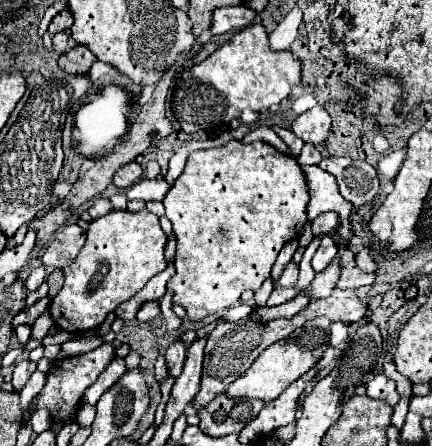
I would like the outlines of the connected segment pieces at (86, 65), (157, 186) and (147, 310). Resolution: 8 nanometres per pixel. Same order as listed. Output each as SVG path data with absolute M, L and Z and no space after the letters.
M75 45L73 51L63 53L59 59L59 65L67 71L67 73L75 73L75 75L83 75L89 73L91 65L95 63L95 55L85 47L85 45Z
M143 177L131 189L127 189L127 199L143 199L143 201L161 201L169 191L169 183L165 179L147 179Z
M151 301L151 303L145 303L145 305L139 309L137 319L139 319L139 321L151 321L151 319L157 317L159 313L161 313L159 303L157 303L157 301Z

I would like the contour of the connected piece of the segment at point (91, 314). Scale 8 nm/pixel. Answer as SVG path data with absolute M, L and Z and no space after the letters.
M109 211L87 227L87 239L79 257L63 271L65 285L51 301L51 317L57 327L69 333L81 333L99 327L107 313L115 311L121 301L131 299L145 283L161 273L167 263L163 249L167 235L159 225L159 217L143 211Z

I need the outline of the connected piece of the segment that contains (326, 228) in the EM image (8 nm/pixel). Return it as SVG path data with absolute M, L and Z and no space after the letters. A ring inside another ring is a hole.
M327 211L327 213L319 215L317 219L311 221L313 235L315 235L315 237L319 237L319 235L329 235L329 233L335 229L337 221L339 221L339 215L333 213L333 211Z

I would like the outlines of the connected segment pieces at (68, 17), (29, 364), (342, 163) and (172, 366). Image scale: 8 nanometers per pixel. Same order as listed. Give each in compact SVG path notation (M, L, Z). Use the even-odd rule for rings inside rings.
M65 9L65 11L61 11L59 15L55 15L55 19L51 21L49 33L55 35L55 33L59 33L59 31L69 31L71 25L73 25L73 15L71 15L69 9Z
M21 359L21 361L17 361L15 363L15 371L13 371L13 387L15 387L15 391L21 391L23 389L23 385L27 383L27 379L31 377L31 373L35 373L35 369L37 369L37 363L33 363L33 361L29 361L29 359Z
M329 157L323 159L319 167L335 175L339 193L355 207L375 201L375 195L379 191L379 175L369 163L349 157Z
M177 339L171 343L171 347L167 349L165 357L167 357L167 369L173 377L179 377L181 371L183 371L183 363L185 363L185 351L187 351L187 345Z

